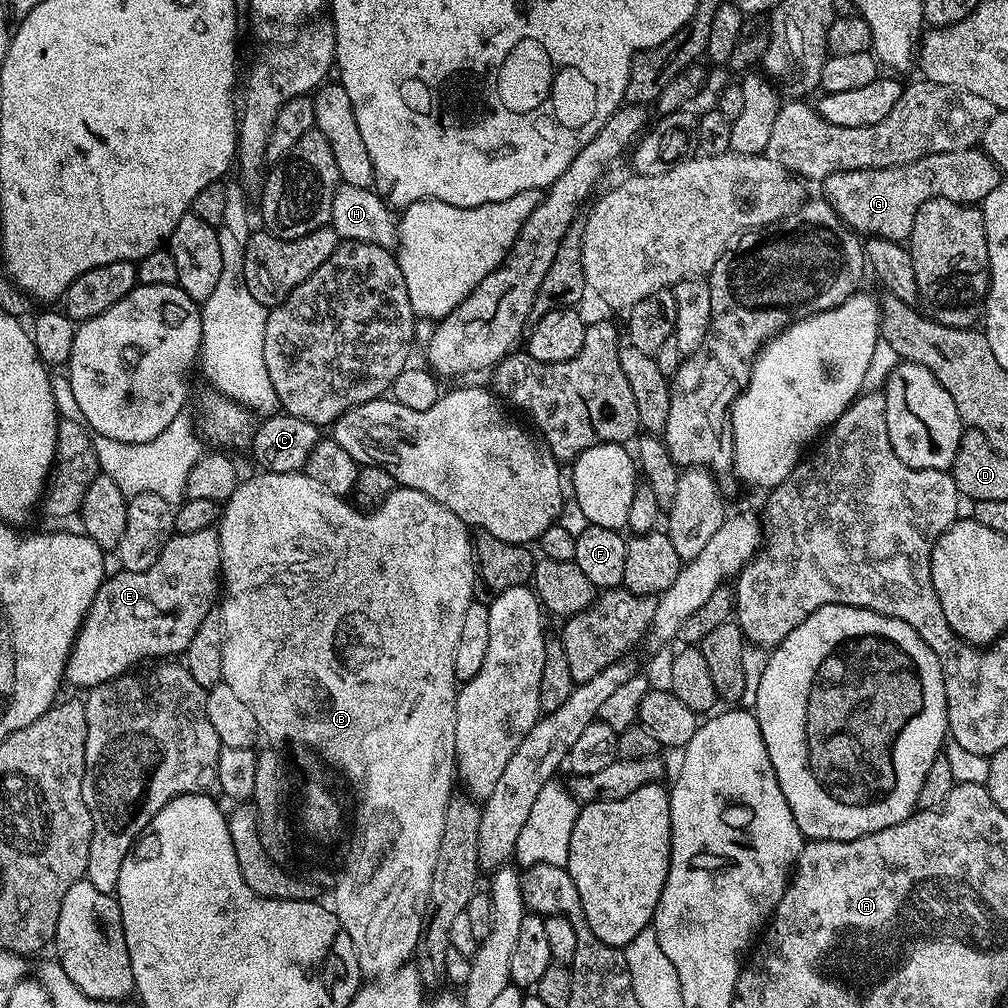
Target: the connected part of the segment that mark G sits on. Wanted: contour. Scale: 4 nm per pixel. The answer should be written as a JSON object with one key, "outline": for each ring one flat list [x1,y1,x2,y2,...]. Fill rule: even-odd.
{"outline":[[979,147,930,154,909,164,889,168,859,168,835,172,822,181,823,199,853,232,907,241,912,235,914,214,930,198,946,198,959,204,979,205,998,186,1002,173]]}

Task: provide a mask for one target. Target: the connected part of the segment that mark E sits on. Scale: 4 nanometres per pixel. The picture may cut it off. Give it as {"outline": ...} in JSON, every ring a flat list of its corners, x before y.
{"outline":[[207,528,194,534,173,535,150,570,116,570,113,576,111,573,100,583,98,594,94,594,94,602,90,602,90,610,78,630,76,641,72,643,72,653,68,655,64,667,64,680,76,688,91,690,108,680,116,680,119,676,131,673,139,660,156,662,161,658,179,657,190,646,207,612,217,603,221,588,219,531]]}

